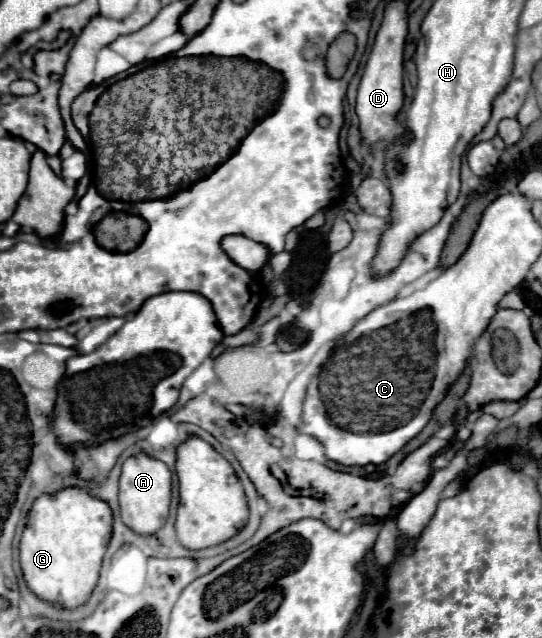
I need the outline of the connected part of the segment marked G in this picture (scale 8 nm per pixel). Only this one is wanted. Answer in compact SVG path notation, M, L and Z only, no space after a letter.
M70 487L54 495L38 497L26 517L26 529L20 541L20 565L28 589L42 601L48 601L60 609L76 609L84 605L98 583L102 557L108 549L110 537L112 537L112 511L108 503L92 497L84 489Z

